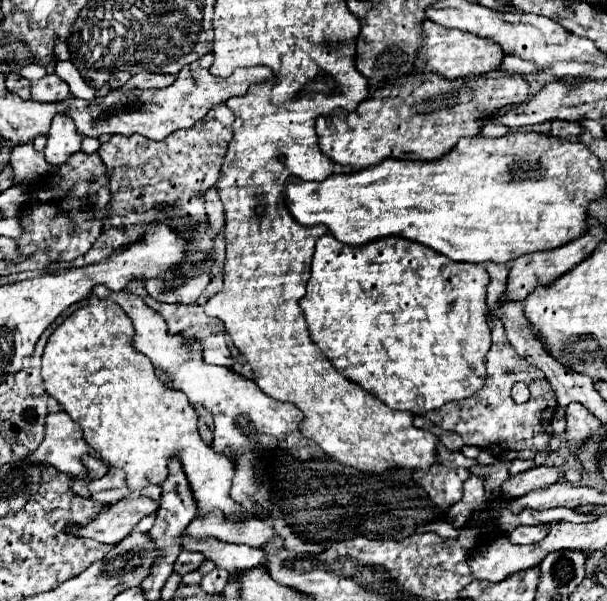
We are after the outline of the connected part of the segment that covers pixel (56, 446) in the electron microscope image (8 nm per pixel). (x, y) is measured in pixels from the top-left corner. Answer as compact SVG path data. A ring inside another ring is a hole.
M55 411L47 415L43 443L24 461L41 461L53 465L61 473L87 479L83 455L89 455L89 445L83 439L81 425L65 411Z

